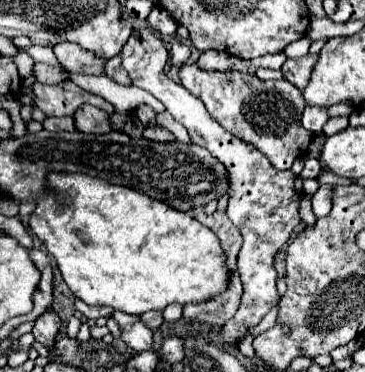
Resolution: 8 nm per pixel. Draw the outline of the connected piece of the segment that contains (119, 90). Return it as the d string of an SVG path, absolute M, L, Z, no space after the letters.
M70 73L70 80L76 82L80 88L84 88L86 92L94 92L102 98L106 98L110 104L114 104L114 108L120 114L130 114L136 106L140 104L148 104L154 108L154 112L164 112L164 104L160 104L160 100L156 100L150 92L144 92L136 86L120 86L114 80L110 80L108 76L84 76L84 74Z

